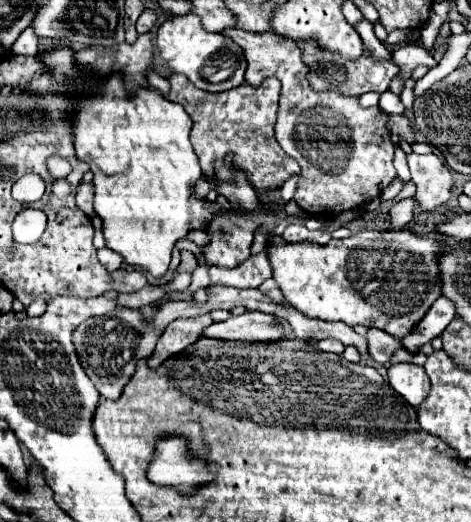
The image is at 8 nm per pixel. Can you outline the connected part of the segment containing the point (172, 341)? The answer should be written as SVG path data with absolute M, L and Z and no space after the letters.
M202 314L196 318L178 318L168 324L168 328L160 334L158 346L152 352L152 358L148 358L148 366L156 368L160 366L166 358L180 354L184 348L194 344L200 338L200 332L212 324L210 314Z

